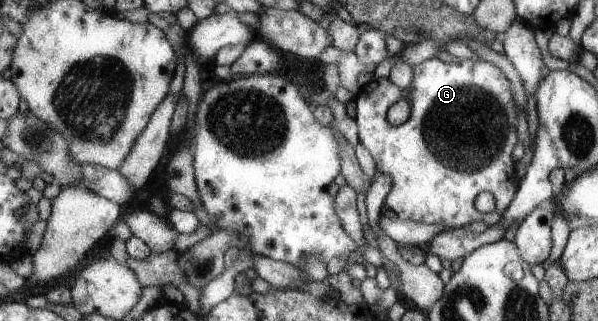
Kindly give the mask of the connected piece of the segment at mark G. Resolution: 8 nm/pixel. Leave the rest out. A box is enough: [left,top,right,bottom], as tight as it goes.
[353,57,521,229]

